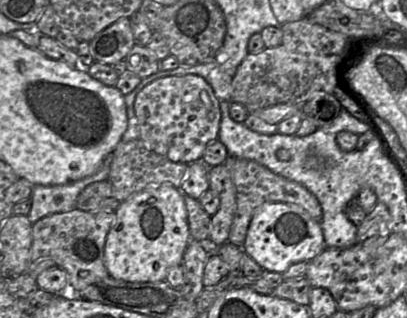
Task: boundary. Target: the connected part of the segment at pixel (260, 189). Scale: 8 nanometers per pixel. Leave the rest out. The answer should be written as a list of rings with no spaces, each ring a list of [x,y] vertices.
[[[228,156],[224,165],[229,170],[236,188],[236,213],[229,233],[229,242],[243,249],[248,228],[255,210],[266,202],[296,204],[316,221],[322,222],[322,207],[317,197],[304,185],[275,174],[253,160]]]

